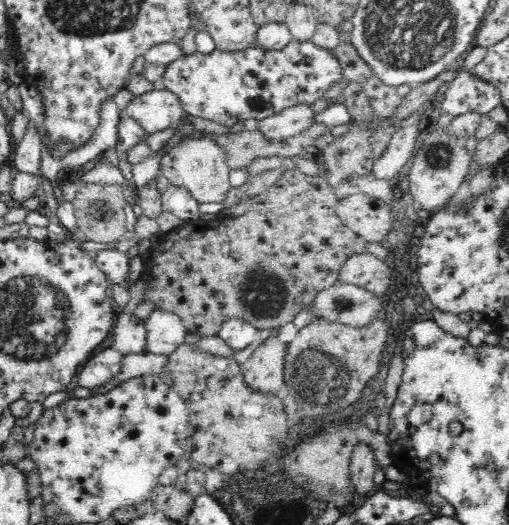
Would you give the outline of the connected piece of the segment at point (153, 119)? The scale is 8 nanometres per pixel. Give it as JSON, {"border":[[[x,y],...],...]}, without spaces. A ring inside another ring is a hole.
{"border":[[[157,87],[129,99],[122,113],[135,119],[148,134],[169,129],[185,113],[174,92]]]}

